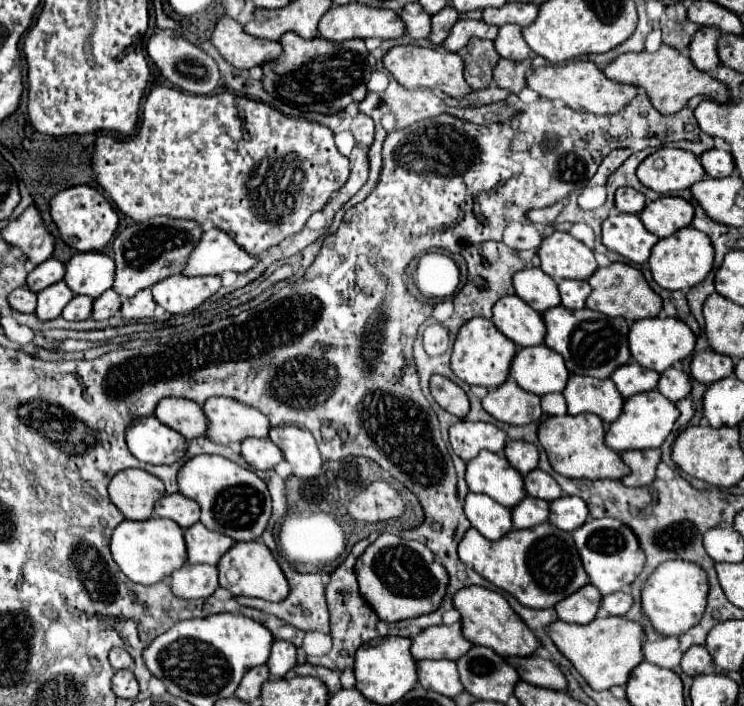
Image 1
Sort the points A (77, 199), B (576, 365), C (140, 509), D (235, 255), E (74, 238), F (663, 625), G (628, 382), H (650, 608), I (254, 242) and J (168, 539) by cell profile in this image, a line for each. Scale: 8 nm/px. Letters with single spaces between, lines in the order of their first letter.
A E
B
C
D
F H
G
I
J

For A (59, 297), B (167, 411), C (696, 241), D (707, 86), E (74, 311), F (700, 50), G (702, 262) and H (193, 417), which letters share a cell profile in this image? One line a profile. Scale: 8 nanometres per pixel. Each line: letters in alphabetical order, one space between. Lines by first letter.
A
B H
C G
D
E
F

